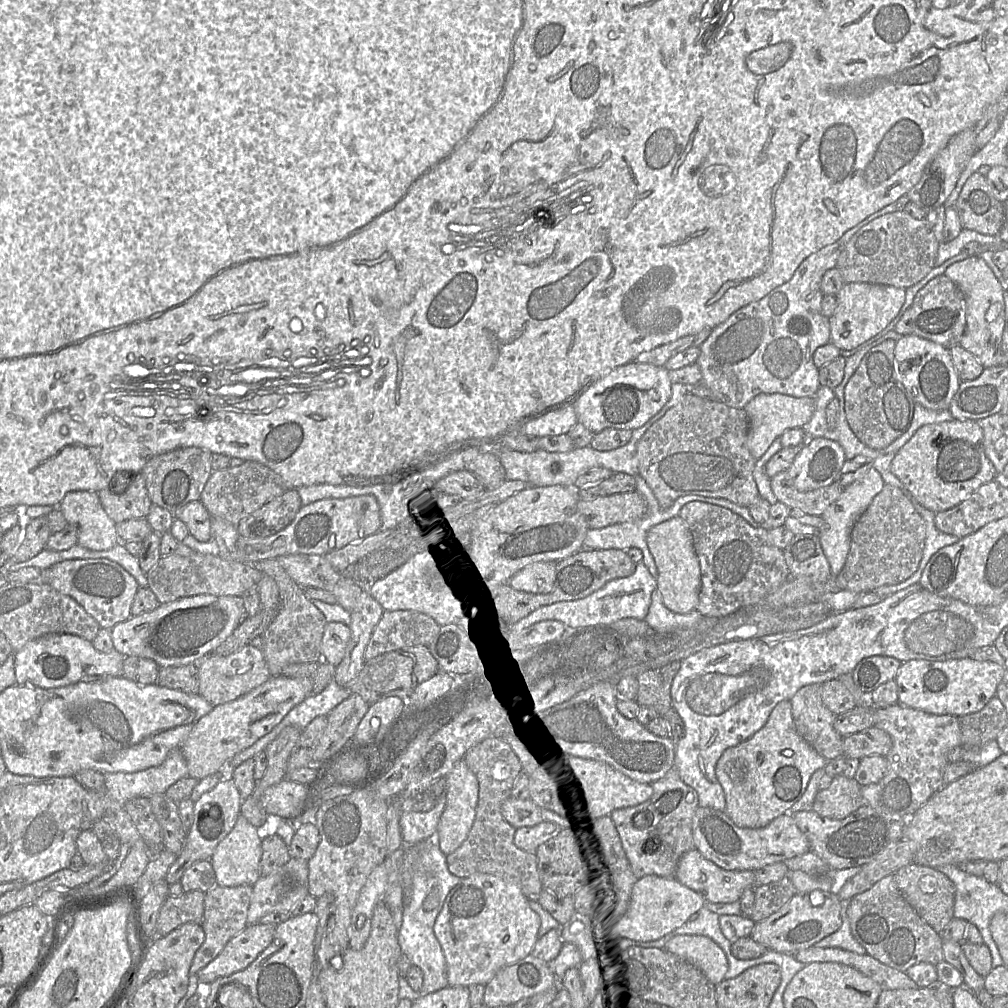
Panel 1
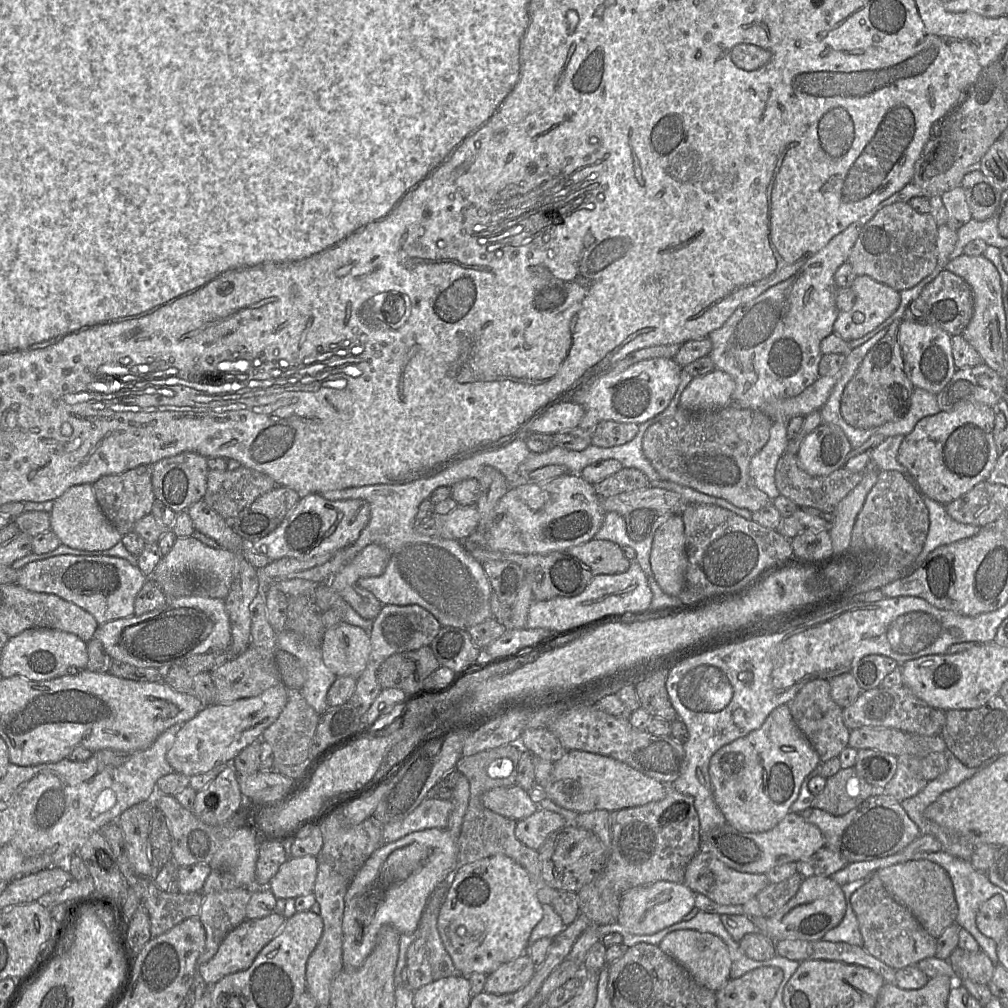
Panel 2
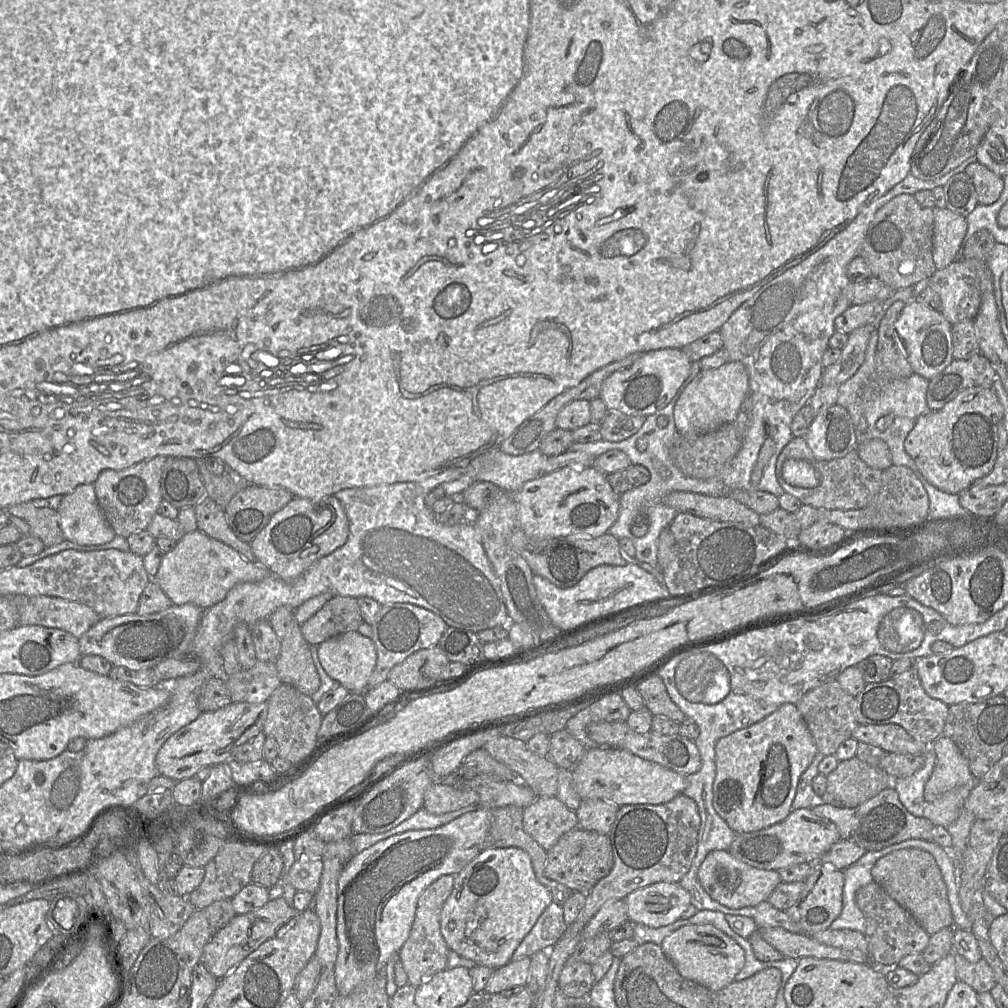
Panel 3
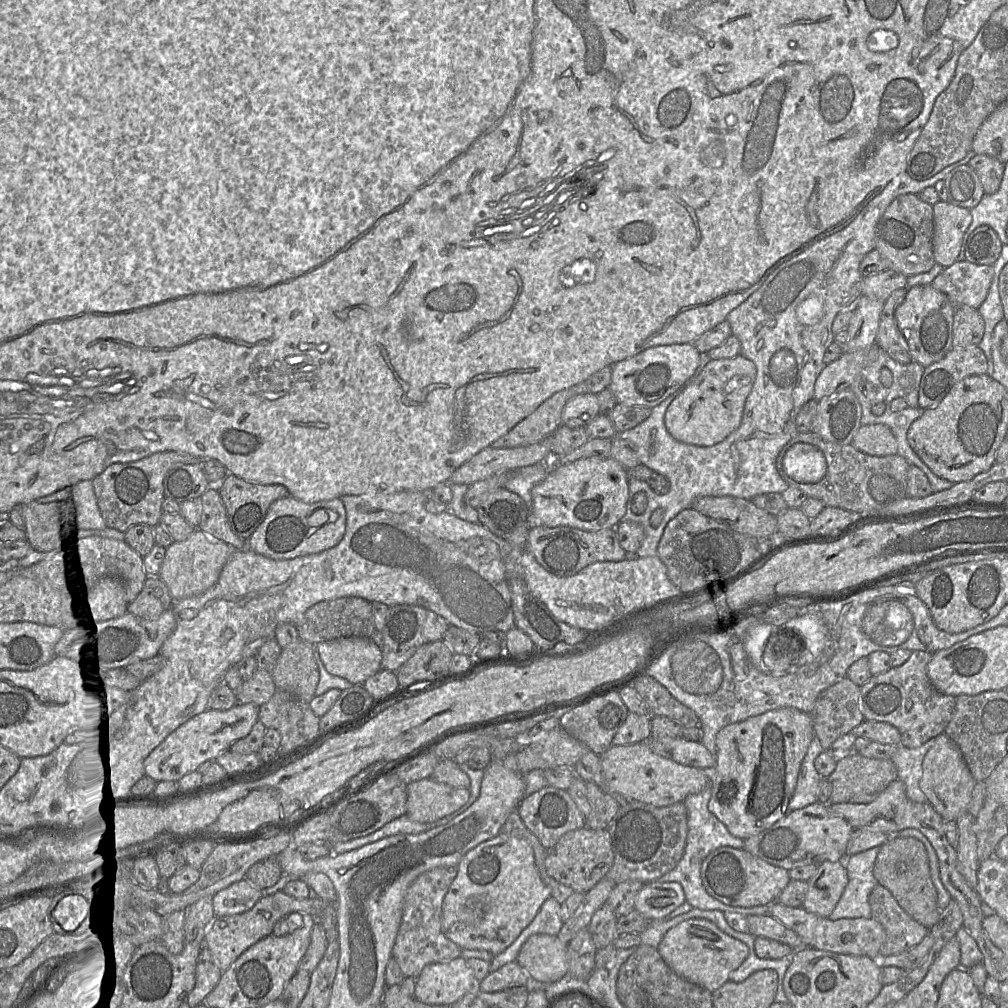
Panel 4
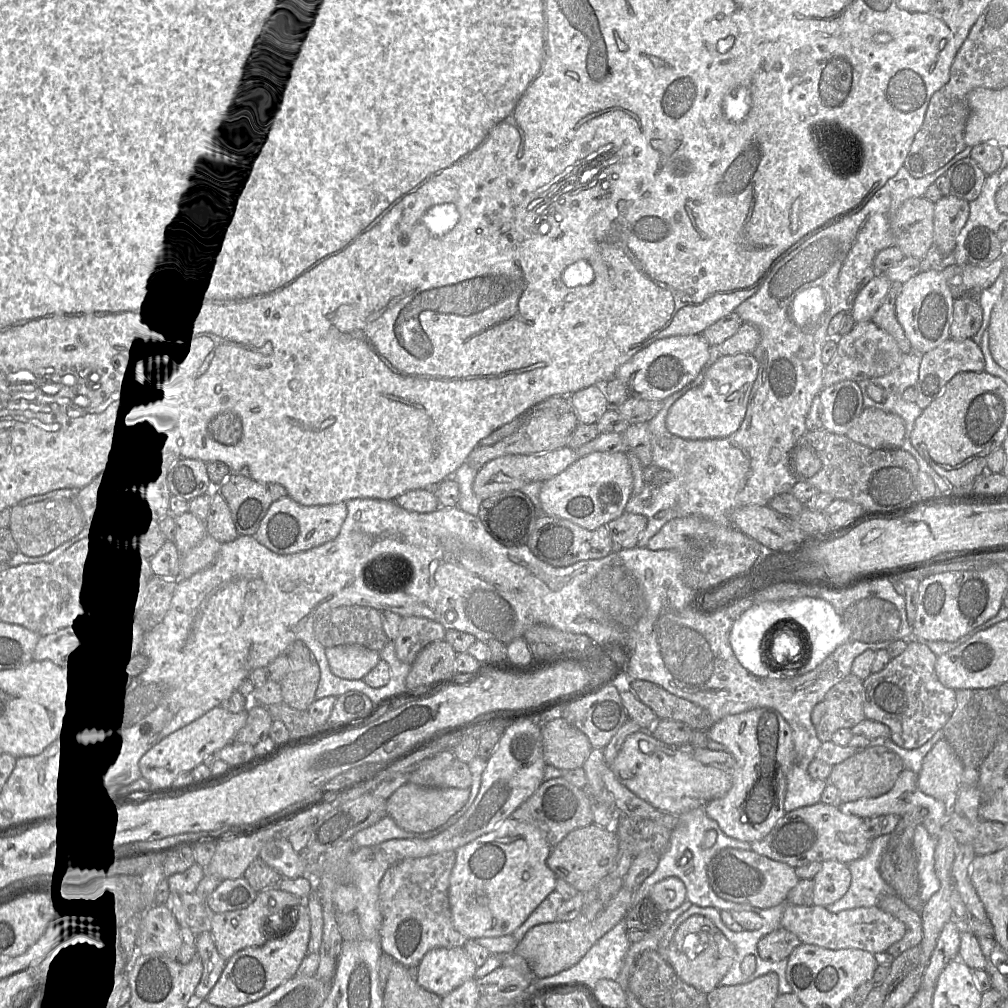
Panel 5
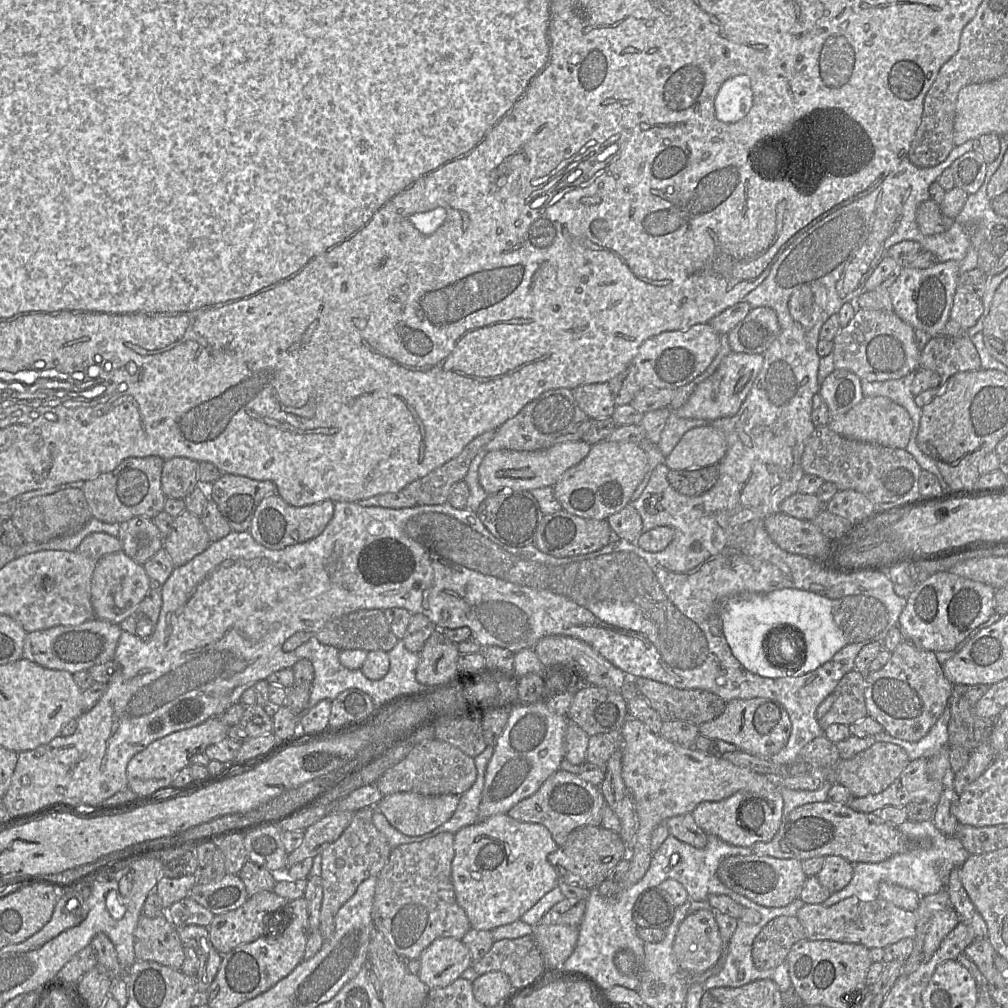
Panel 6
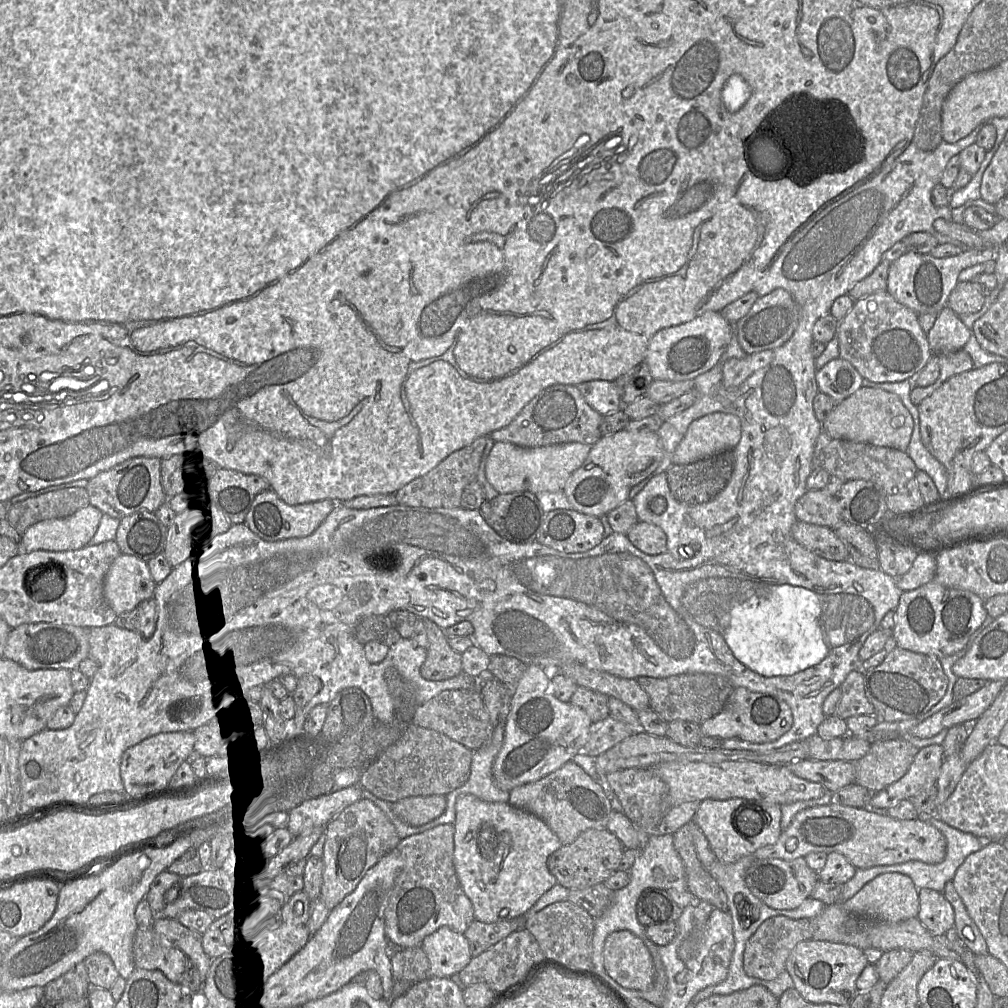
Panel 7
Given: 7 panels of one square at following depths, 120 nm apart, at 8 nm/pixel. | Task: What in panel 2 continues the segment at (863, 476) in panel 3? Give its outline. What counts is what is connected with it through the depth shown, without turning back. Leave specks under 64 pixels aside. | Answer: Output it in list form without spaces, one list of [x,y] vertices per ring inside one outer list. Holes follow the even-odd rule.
[[[784,452],[775,469],[775,484],[780,494],[789,498],[799,507],[812,507],[825,513],[833,513],[838,503],[845,498],[863,478],[862,472],[851,472],[841,467],[827,476],[811,476],[802,470],[797,454]]]

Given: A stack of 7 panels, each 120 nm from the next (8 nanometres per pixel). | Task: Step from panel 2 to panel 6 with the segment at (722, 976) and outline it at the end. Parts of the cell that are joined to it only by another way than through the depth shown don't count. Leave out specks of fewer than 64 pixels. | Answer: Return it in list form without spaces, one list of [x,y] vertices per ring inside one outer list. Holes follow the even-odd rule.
[[[701,909],[680,924],[673,954],[688,975],[701,975],[713,968],[724,953],[724,942],[715,921],[715,911]]]

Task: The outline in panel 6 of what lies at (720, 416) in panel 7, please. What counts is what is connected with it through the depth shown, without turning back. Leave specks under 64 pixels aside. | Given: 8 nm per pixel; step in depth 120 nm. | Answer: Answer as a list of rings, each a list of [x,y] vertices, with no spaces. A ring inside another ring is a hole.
[[[707,424],[688,430],[665,458],[665,465],[673,470],[699,469],[718,464],[726,451],[723,433]]]

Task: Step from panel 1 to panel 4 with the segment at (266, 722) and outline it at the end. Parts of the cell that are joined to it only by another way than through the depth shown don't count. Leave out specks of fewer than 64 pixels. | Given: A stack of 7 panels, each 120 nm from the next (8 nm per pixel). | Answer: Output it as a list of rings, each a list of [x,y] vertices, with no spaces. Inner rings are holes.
[[[237,703],[228,710],[207,709],[194,716],[169,734],[144,760],[145,775],[161,781],[179,781],[186,774],[196,771],[207,760],[215,761],[222,753],[230,750],[233,743],[246,737],[258,721],[259,707],[252,703]]]

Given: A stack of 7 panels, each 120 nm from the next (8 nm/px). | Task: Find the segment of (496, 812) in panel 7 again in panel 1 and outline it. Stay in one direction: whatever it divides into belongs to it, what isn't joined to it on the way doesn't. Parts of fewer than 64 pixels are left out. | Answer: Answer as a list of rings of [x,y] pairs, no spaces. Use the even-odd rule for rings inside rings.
[[[491,874],[463,879],[447,897],[434,932],[447,962],[449,986],[487,985],[502,968],[532,953],[541,920],[515,884]]]

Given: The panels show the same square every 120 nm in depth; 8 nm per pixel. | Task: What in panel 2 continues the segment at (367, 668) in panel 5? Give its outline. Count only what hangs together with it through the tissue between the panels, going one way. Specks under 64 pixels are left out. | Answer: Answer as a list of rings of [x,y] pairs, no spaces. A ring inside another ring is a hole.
[[[340,622],[324,632],[322,660],[337,677],[351,676],[358,679],[366,668],[370,645],[368,630]]]

